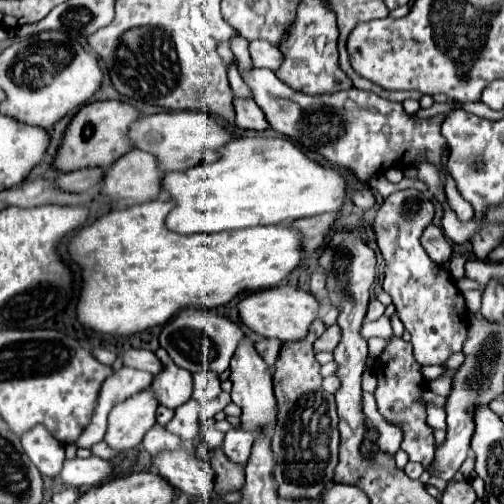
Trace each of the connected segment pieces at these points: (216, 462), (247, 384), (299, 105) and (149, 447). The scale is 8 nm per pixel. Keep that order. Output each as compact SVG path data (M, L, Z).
M220 446L210 454L210 464L216 472L216 492L218 494L236 492L236 490L242 488L244 466L230 462Z
M244 336L238 344L238 350L232 356L230 368L232 368L230 380L234 384L232 400L242 408L240 428L250 430L250 432L264 430L270 422L276 420L276 400L274 400L274 390L272 390L272 366L268 366L260 358L260 354L254 348L254 342L248 336Z
M252 68L244 74L244 82L252 88L252 98L266 114L272 130L302 142L304 148L318 152L330 166L348 170L356 180L368 184L382 170L392 166L406 170L410 164L424 160L436 166L442 186L446 184L446 168L442 164L446 138L440 134L440 126L448 112L436 114L432 120L418 118L408 114L402 104L358 88L312 96L292 90L274 72L264 68Z
M156 424L156 426L152 426L150 430L148 430L148 434L144 436L144 440L142 440L142 446L146 448L146 452L148 454L160 454L160 452L164 452L164 450L178 450L178 448L182 448L180 446L180 438L176 436L176 434L170 434L164 426L160 426L160 424Z

